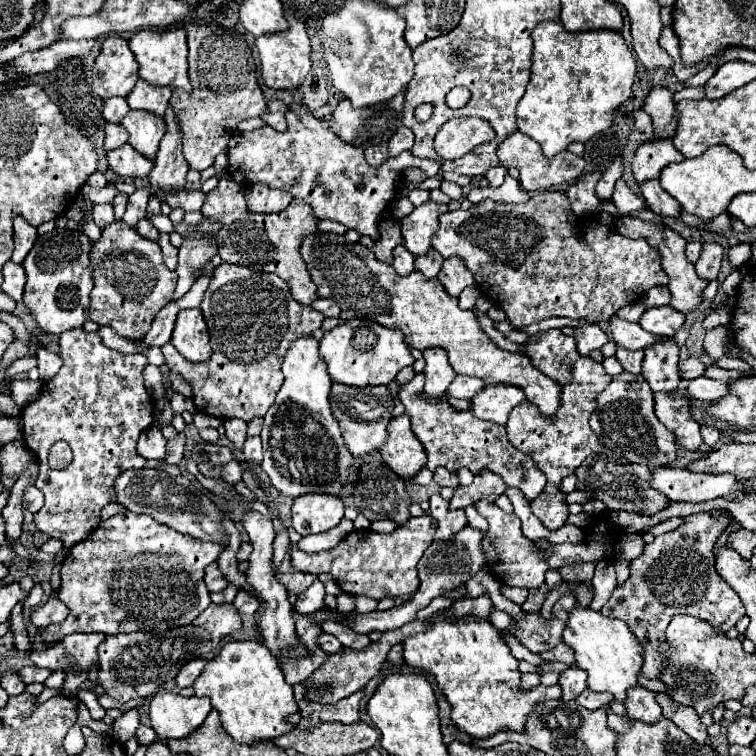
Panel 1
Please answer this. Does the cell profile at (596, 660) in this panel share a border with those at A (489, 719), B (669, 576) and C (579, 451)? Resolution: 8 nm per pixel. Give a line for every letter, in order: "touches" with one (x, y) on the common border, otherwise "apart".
A: apart
B: touches (631, 632)
C: apart

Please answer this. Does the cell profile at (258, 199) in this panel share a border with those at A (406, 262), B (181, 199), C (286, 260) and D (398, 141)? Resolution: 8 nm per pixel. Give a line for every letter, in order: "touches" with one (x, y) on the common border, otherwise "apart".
A: apart
B: apart
C: touches (262, 213)
D: apart

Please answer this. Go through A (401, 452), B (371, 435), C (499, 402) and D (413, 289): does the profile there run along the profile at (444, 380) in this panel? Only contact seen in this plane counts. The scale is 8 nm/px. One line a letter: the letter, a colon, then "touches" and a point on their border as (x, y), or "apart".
A: apart
B: apart
C: apart
D: touches (447, 355)

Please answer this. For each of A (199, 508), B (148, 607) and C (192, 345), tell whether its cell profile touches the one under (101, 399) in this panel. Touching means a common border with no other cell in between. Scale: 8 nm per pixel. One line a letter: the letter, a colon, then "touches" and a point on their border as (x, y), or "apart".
A: touches (120, 476)
B: touches (85, 537)
C: apart

